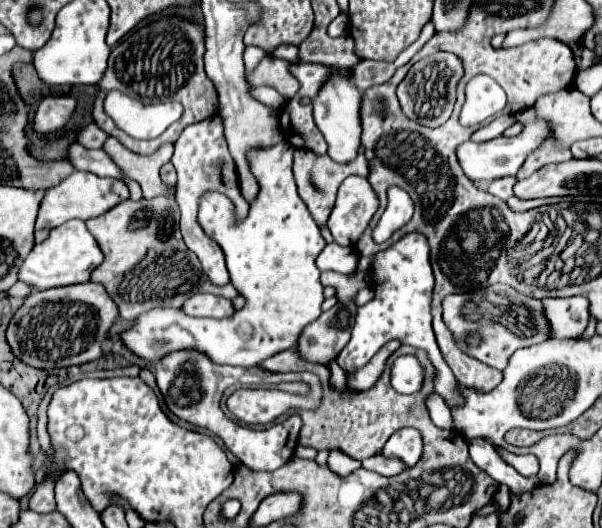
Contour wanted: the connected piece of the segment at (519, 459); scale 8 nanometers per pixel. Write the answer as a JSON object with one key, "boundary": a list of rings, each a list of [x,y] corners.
{"boundary":[[[498,450],[500,456],[510,464],[514,466],[522,476],[536,476],[538,474],[538,458],[532,456],[532,454],[526,454],[526,456],[514,456],[514,454],[508,454],[504,450]]]}

